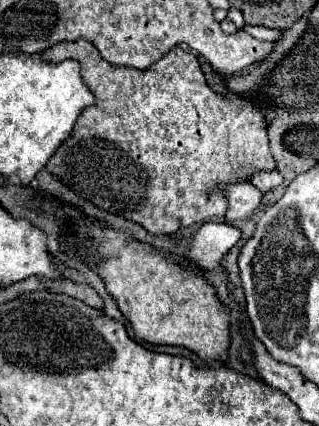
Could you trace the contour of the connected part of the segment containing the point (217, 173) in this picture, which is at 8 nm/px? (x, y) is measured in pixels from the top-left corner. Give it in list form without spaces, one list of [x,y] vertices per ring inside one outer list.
[[[84,38],[60,42],[42,52],[44,58],[54,62],[68,58],[78,60],[84,82],[96,96],[96,106],[86,108],[80,114],[72,136],[60,144],[46,168],[76,190],[76,194],[84,200],[90,200],[102,210],[138,222],[150,234],[172,234],[194,222],[224,216],[228,202],[224,202],[222,192],[210,192],[210,188],[218,184],[224,186],[230,182],[246,182],[256,170],[276,168],[276,162],[268,150],[270,120],[266,118],[262,106],[238,94],[220,96],[212,92],[198,66],[198,58],[180,46],[170,50],[172,52],[166,52],[146,70],[128,66],[118,68],[104,62],[98,48]]]

